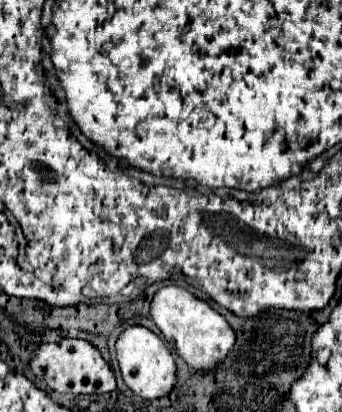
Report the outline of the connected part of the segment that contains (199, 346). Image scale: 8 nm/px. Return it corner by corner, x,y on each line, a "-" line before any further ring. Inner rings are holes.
169,284
169,286
159,288
151,298
149,314
153,322
157,324
157,328
161,330
165,342
193,370
209,370
217,366
227,356
231,346
235,344
235,332
231,330
227,320
217,310
213,310
205,300
197,298
183,286

